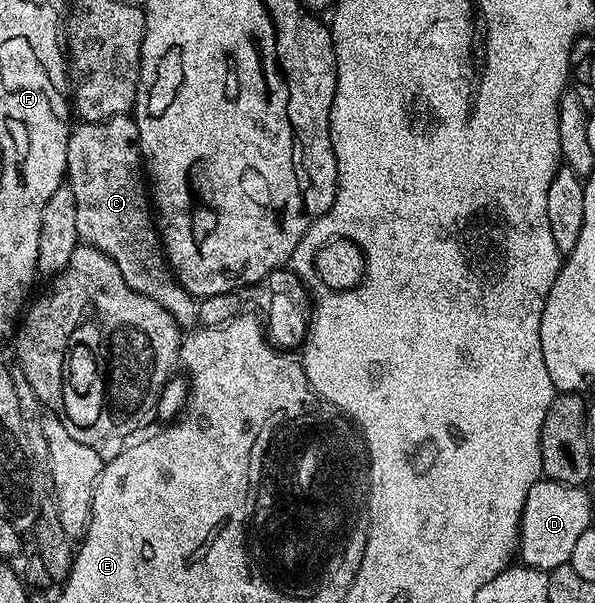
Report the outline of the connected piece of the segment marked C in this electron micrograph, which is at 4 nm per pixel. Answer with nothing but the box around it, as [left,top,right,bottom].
[66,115,199,330]

